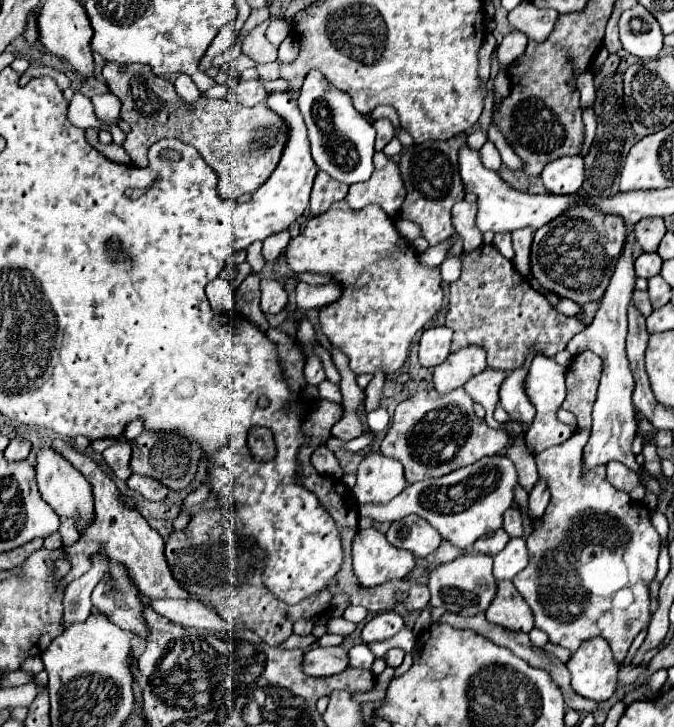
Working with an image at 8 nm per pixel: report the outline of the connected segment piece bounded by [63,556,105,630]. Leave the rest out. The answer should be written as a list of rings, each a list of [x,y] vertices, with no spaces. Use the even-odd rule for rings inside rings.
[[[95,556],[91,560],[93,560],[91,570],[87,574],[83,574],[81,578],[73,580],[65,590],[65,598],[63,598],[63,630],[67,628],[67,624],[83,622],[91,614],[91,608],[93,608],[91,590],[95,588],[95,584],[105,574],[103,562],[99,562],[99,558],[95,558]]]

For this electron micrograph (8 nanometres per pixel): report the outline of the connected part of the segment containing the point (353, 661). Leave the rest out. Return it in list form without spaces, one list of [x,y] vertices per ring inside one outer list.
[[[359,644],[359,646],[353,646],[349,650],[349,666],[351,668],[365,668],[365,670],[371,670],[375,662],[375,656],[371,652],[371,648],[367,644]]]

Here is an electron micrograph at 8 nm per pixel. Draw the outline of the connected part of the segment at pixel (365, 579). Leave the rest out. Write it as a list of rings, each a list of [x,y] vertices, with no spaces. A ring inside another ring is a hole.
[[[375,528],[359,530],[353,540],[353,570],[361,586],[371,588],[395,578],[405,578],[415,568],[409,550],[391,546],[385,534]]]

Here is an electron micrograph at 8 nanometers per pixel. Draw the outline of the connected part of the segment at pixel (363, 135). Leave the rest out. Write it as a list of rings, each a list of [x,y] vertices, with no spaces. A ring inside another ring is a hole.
[[[309,70],[299,90],[299,110],[309,130],[311,154],[319,170],[343,184],[369,180],[373,174],[373,142],[375,128],[355,110],[349,94],[337,90],[319,70]]]

